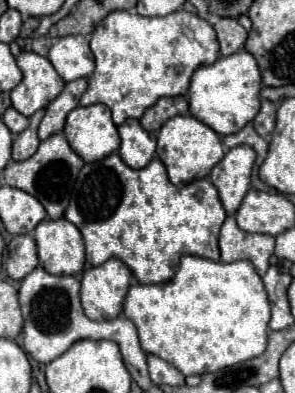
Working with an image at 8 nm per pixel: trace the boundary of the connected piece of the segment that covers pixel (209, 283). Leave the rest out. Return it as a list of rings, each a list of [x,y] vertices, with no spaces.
[[[185,255],[171,281],[133,285],[123,315],[135,323],[145,353],[165,359],[183,375],[203,375],[259,357],[267,349],[271,305],[249,261],[223,263]]]

